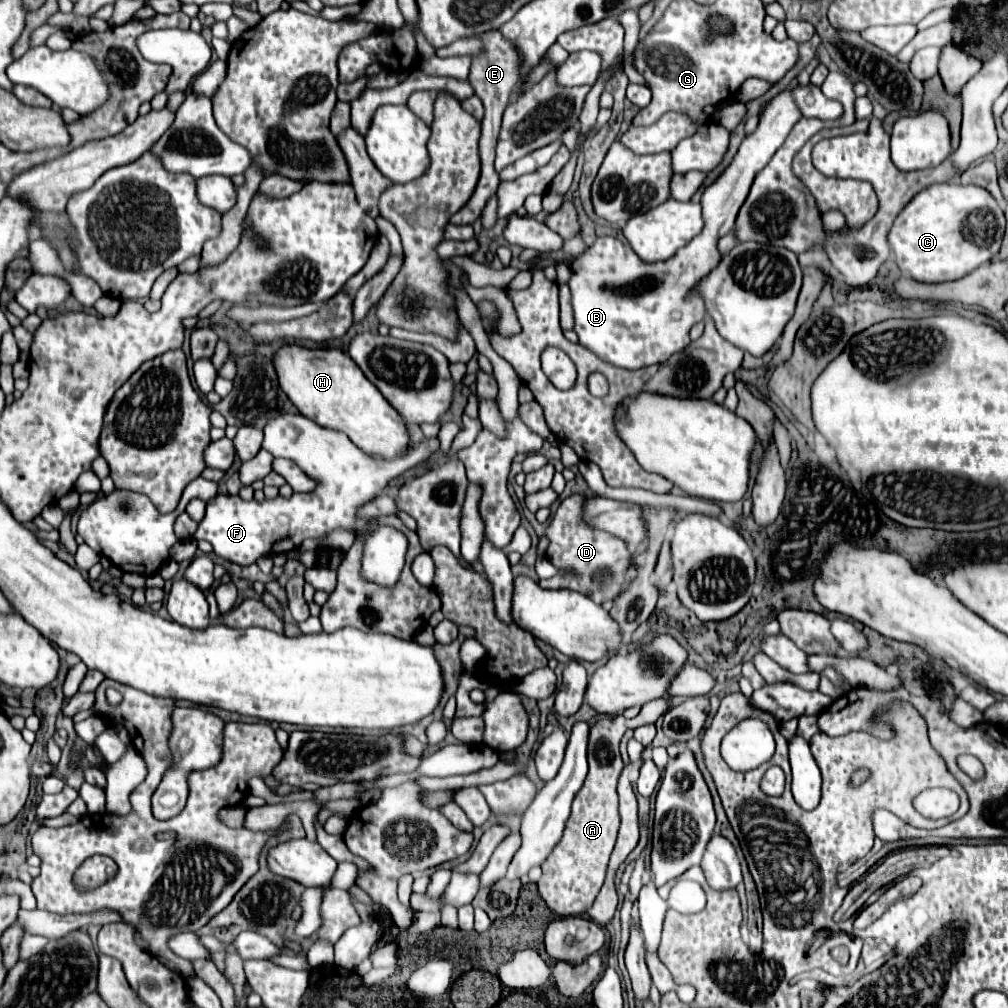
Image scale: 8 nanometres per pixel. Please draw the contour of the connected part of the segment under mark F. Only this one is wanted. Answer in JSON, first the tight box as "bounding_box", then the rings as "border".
{"bounding_box":[195,413,439,565],"border":[[[287,413],[287,415],[279,415],[279,419],[271,419],[271,423],[267,423],[265,427],[265,441],[263,441],[263,449],[271,451],[275,458],[285,457],[297,463],[305,463],[305,473],[309,477],[313,477],[317,481],[317,489],[311,493],[293,493],[289,499],[277,497],[277,499],[263,499],[261,503],[257,501],[243,501],[239,495],[217,495],[213,499],[207,501],[207,513],[203,517],[203,521],[199,523],[197,531],[195,531],[195,539],[205,539],[213,545],[213,551],[217,557],[239,563],[239,565],[251,565],[257,561],[257,557],[261,555],[275,555],[275,553],[287,553],[293,551],[297,547],[301,547],[303,539],[307,537],[321,537],[337,527],[345,527],[351,529],[355,533],[363,531],[367,527],[367,519],[357,521],[355,519],[355,509],[359,509],[361,505],[365,505],[369,499],[373,499],[375,495],[381,493],[381,489],[397,475],[405,473],[407,469],[415,467],[419,461],[425,461],[427,457],[431,457],[435,451],[439,451],[439,437],[431,437],[425,439],[419,447],[415,447],[411,453],[399,457],[399,459],[375,459],[367,453],[363,453],[347,435],[333,431],[333,429],[325,429],[321,425],[317,425],[315,421],[295,413]]]}

